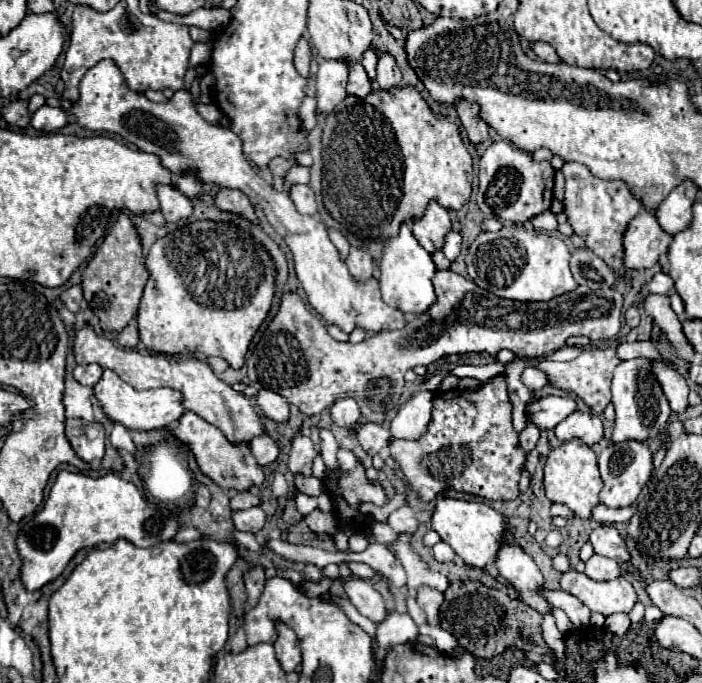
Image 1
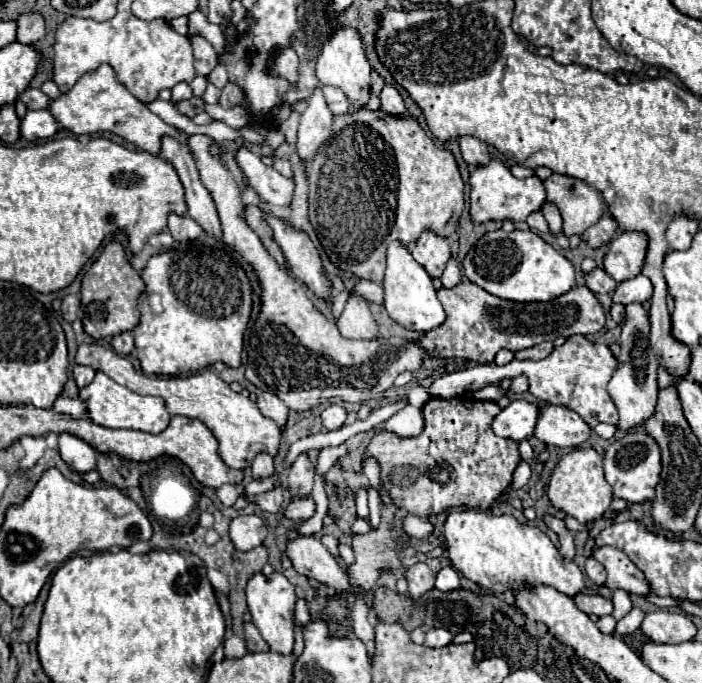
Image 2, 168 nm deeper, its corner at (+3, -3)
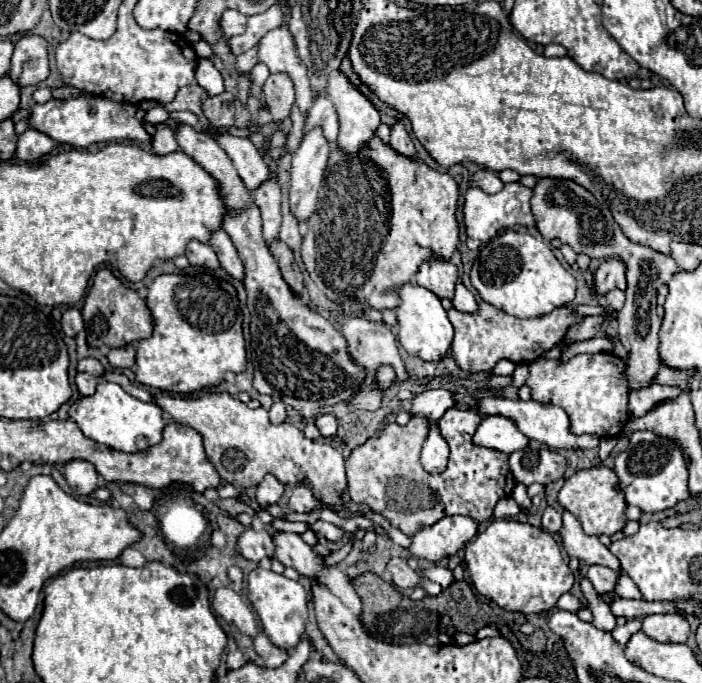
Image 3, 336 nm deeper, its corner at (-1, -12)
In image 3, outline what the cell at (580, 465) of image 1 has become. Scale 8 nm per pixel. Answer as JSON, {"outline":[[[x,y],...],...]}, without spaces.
{"outline":[[[594,466],[588,470],[580,470],[574,476],[566,478],[558,502],[564,506],[564,510],[572,512],[580,522],[586,534],[590,536],[612,536],[620,532],[626,526],[626,500],[624,492],[620,492],[620,484],[616,480],[616,472],[606,466]]]}

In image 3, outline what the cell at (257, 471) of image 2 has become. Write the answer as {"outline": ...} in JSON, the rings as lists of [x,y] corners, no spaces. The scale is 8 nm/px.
{"outline":[[[268,474],[268,476],[258,484],[256,502],[260,504],[260,508],[268,508],[268,506],[276,504],[282,494],[284,494],[284,486],[278,482],[276,476]]]}

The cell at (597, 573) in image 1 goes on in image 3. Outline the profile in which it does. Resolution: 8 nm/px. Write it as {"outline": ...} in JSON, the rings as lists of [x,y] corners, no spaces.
{"outline":[[[598,564],[588,568],[588,578],[594,584],[598,594],[612,592],[614,586],[616,586],[616,580],[618,580],[618,576],[616,576],[616,572],[612,572],[612,568],[604,568],[604,566],[598,566]]]}

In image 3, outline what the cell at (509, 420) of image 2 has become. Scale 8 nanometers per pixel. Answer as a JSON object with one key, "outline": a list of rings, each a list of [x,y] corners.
{"outline":[[[484,416],[476,428],[472,442],[476,446],[500,450],[512,454],[528,446],[528,438],[516,428],[516,424],[504,416]]]}

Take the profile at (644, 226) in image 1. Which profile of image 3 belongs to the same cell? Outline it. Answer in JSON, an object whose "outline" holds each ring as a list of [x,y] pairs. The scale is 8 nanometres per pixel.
{"outline":[[[618,258],[604,260],[598,270],[594,272],[594,290],[596,294],[604,296],[608,290],[620,288],[626,290],[626,270]]]}

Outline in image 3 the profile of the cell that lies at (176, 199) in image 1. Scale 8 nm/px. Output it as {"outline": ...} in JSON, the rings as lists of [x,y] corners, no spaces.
{"outline":[[[190,242],[188,244],[188,252],[186,252],[186,258],[192,266],[204,266],[204,268],[220,268],[218,264],[218,258],[216,258],[216,252],[210,248],[210,244],[202,244],[202,242]]]}

